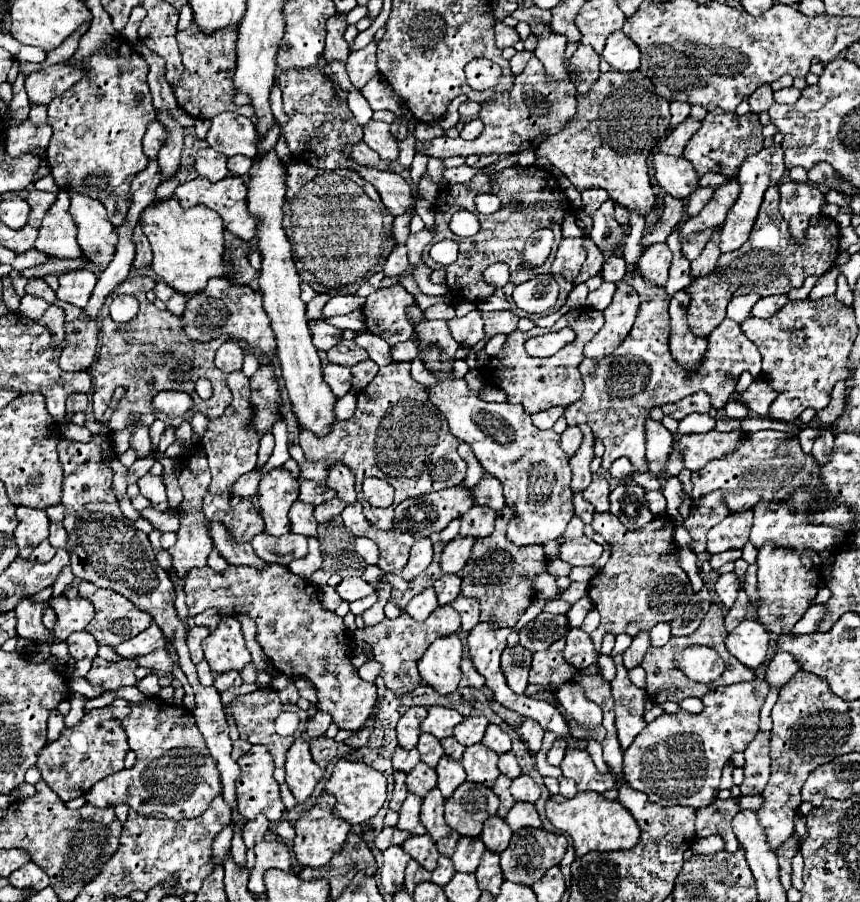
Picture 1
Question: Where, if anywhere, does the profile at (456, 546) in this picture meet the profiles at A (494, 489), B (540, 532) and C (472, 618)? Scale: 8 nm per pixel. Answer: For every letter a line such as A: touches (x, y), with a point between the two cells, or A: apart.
A: apart
B: apart
C: apart

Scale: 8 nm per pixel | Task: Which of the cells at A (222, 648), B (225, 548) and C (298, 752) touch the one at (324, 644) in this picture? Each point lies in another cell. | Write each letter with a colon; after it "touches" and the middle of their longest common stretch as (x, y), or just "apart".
A: touches (230, 616)
B: touches (249, 566)
C: apart

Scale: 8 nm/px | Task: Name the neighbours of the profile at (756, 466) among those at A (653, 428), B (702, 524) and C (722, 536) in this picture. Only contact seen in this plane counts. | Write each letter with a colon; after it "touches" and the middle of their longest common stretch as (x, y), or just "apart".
A: apart
B: touches (722, 496)
C: touches (740, 511)

